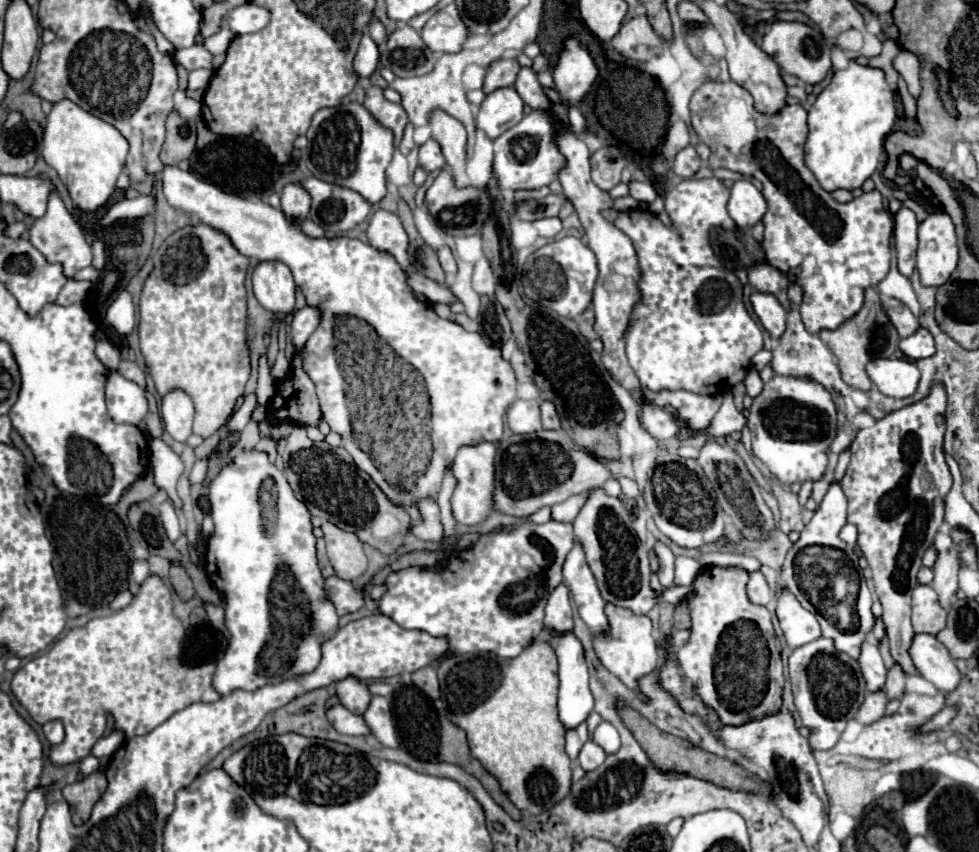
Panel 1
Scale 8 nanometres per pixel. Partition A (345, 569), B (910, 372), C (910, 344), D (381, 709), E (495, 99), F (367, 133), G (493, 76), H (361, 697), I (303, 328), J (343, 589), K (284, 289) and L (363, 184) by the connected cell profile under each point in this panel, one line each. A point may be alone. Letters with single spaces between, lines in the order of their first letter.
A
B
C
D
E
F L
G
H
I
J
K

